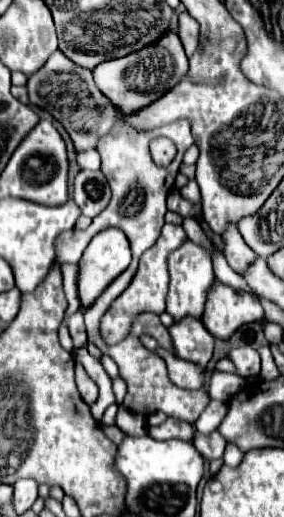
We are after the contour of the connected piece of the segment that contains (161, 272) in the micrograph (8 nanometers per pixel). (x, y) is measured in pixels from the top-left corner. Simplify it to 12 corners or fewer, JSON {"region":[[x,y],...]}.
{"region":[[164,224],[140,258],[130,286],[102,318],[104,328],[130,330],[142,312],[162,314],[168,294],[166,258],[186,240]]}

